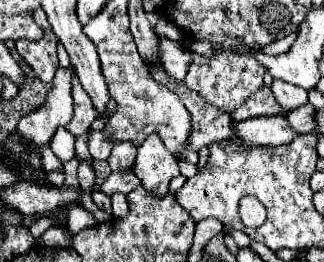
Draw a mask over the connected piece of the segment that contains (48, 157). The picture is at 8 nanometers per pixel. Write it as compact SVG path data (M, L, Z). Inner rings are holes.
M44 147L42 151L40 151L40 155L42 155L42 165L44 165L44 171L62 171L62 163L56 159L56 155L52 153L52 149L50 147Z

